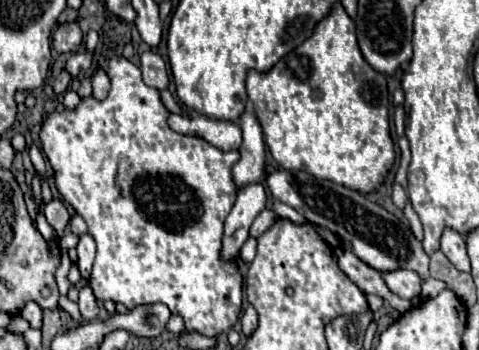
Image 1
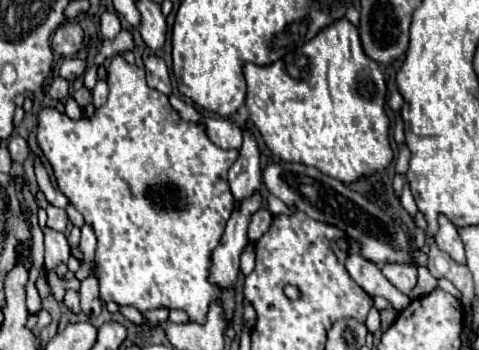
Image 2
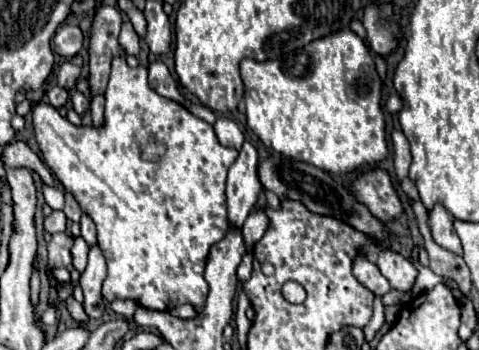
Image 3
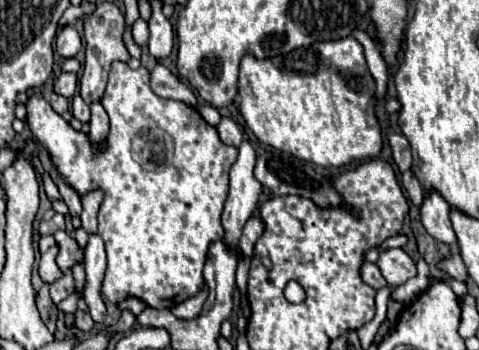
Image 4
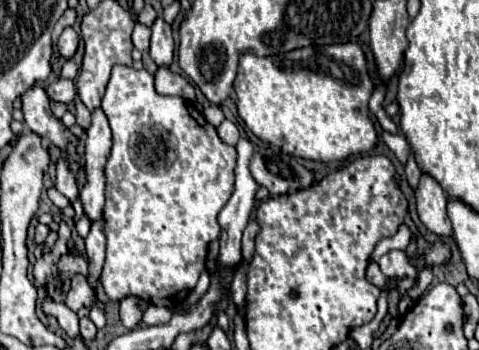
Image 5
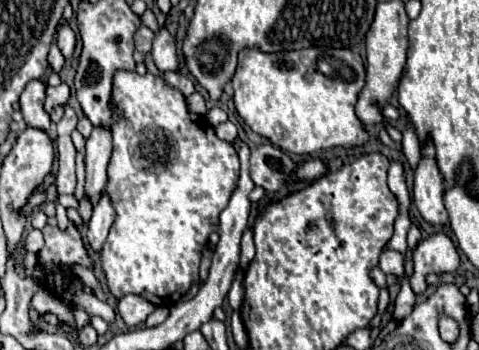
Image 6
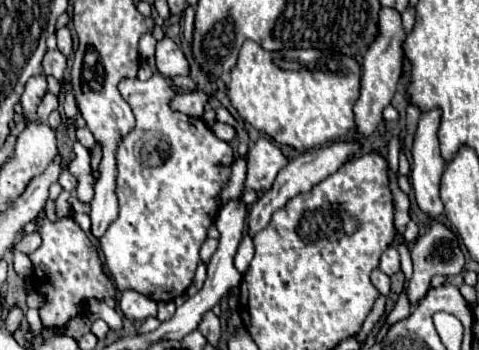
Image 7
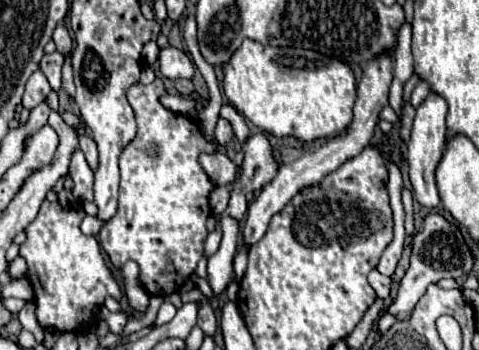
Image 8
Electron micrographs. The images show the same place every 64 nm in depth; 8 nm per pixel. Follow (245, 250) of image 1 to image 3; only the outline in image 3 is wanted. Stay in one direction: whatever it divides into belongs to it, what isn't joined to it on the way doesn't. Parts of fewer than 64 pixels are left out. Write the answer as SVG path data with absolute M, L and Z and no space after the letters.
M244 254L242 256L242 262L238 266L238 280L240 282L246 282L250 278L250 272L252 272L252 254Z

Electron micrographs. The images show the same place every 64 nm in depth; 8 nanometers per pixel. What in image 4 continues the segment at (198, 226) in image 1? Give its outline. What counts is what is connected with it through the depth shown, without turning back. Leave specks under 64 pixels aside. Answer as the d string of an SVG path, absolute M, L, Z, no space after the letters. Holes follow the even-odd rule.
M124 62L112 64L110 82L104 92L108 94L110 134L108 144L102 152L94 152L88 136L76 132L62 116L58 116L40 92L34 92L26 102L26 122L32 130L32 136L38 138L50 152L58 172L78 194L84 194L92 188L102 188L106 192L104 204L100 206L98 214L98 234L102 236L108 254L102 294L114 304L134 296L152 308L174 308L178 298L180 302L184 302L200 290L208 246L210 242L222 240L224 236L220 214L224 208L224 200L228 198L228 172L230 166L236 162L238 150L224 144L218 138L216 128L210 126L192 106L156 96L150 88L148 76L150 72L144 66L132 70ZM134 136L140 138L142 148L136 148L138 140L134 140ZM156 144L160 144L160 150L156 148Z

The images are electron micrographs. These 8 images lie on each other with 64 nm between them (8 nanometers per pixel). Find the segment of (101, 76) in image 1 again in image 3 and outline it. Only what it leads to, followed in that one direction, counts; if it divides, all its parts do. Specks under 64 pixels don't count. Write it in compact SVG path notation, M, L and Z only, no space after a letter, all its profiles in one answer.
M104 96L92 98L90 110L92 110L92 124L96 124L96 128L100 128L100 124L104 124Z

